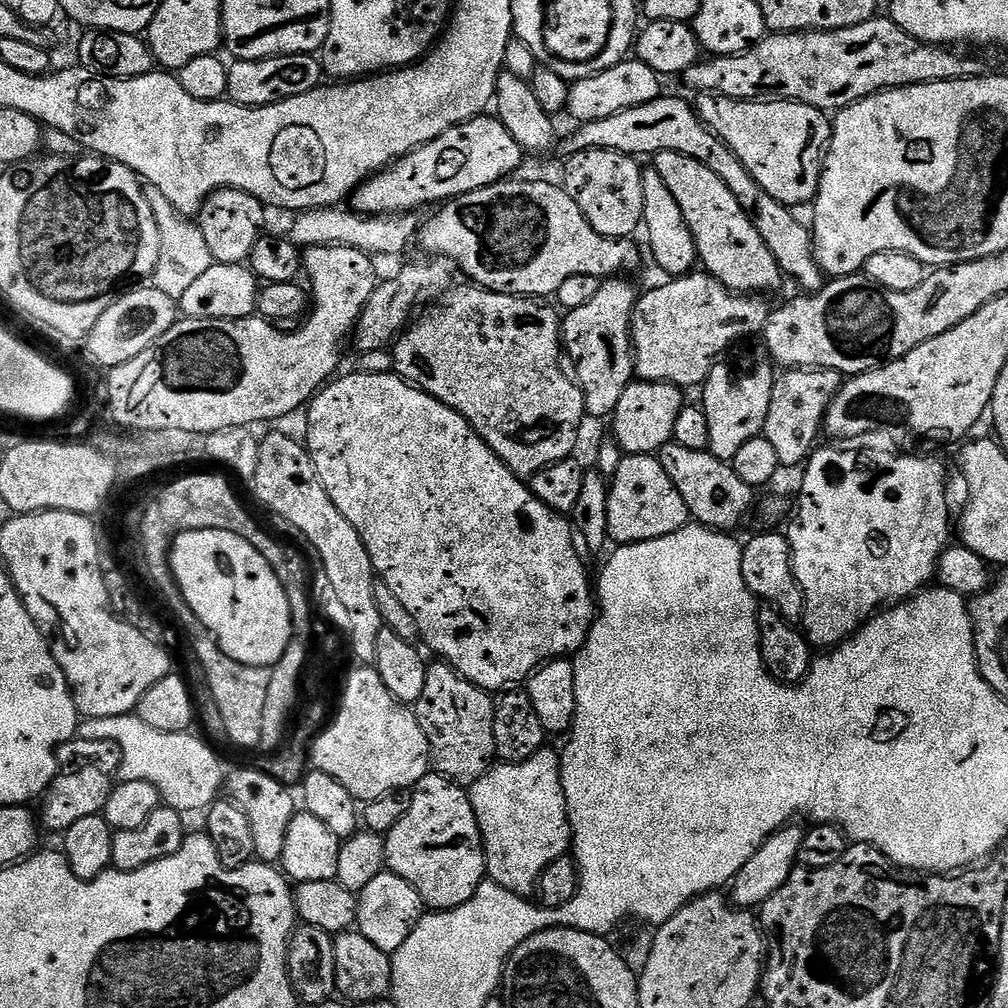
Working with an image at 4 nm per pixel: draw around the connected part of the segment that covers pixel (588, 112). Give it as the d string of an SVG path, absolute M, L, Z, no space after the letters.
M625 58L612 68L602 70L585 80L577 80L568 89L567 115L572 115L576 122L589 124L598 122L598 118L610 118L622 110L642 106L651 100L657 100L662 94L661 76L650 66L635 58Z

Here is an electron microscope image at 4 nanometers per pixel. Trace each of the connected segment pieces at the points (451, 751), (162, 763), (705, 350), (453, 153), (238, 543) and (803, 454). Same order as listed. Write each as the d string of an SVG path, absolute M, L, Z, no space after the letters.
M432 662L428 664L426 686L414 711L428 739L431 767L440 775L455 784L471 786L493 767L496 760L494 700L483 688L459 676L448 664Z
M134 714L85 719L78 728L79 739L109 740L120 747L120 780L148 782L160 792L161 801L167 807L181 814L204 814L221 795L226 784L226 771L220 765L219 758L212 753L211 746L192 735L191 731L154 730L154 726L146 726L146 722Z
M703 270L665 281L637 299L632 315L635 375L641 380L674 384L681 390L703 385L713 364L735 340L759 337L768 324L770 308L760 301L763 299L733 294Z
M495 115L475 116L473 120L446 130L446 134L426 142L364 181L352 193L350 208L359 215L375 218L412 214L417 211L415 208L424 208L427 204L440 206L511 177L525 156L524 149L514 142L510 130L506 130Z
M230 530L182 532L172 541L170 563L174 581L180 587L177 588L179 595L184 596L204 631L216 640L216 645L229 660L271 669L278 658L286 654L286 646L290 646L292 637L290 598L286 598L286 590L282 582L278 582L278 574L274 574L270 562L266 562L266 558L262 558L262 554L258 554L258 550L254 550L246 538L230 534Z
M794 368L784 370L775 377L770 394L770 410L766 414L763 436L778 453L781 469L799 469L817 447L824 417L833 398L840 393L841 373L829 368Z

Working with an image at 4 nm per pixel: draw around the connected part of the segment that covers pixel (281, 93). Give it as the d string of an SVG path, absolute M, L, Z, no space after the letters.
M307 52L293 56L271 56L265 60L233 59L228 64L227 99L247 108L261 108L298 98L298 94L310 94L310 90L321 87L324 79L321 61Z

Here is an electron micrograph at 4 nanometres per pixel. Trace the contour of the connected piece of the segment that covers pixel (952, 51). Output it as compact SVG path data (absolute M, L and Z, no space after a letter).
M880 14L871 20L862 22L858 26L846 26L842 30L830 30L829 32L778 32L765 35L763 40L758 41L754 47L743 52L741 56L712 56L711 58L701 59L682 73L682 81L684 80L686 87L693 88L693 93L696 94L725 96L731 100L797 100L799 104L821 108L826 114L835 114L840 109L850 106L862 98L874 95L875 92L883 92L885 88L905 88L915 84L929 84L935 80L967 80L970 76L987 76L990 72L988 60L980 52L983 51L977 50L972 46L955 48L942 44L925 44L923 40L906 34L906 30L902 30L902 26L895 24L887 15L883 16L883 14Z

